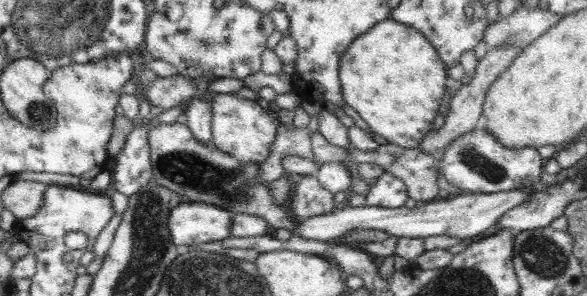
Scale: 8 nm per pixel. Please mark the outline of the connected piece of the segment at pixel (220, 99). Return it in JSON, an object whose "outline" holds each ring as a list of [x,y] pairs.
{"outline":[[[213,93],[210,100],[212,109],[212,136],[216,149],[233,156],[239,163],[250,164],[264,162],[270,154],[276,140],[276,119],[260,106],[257,100],[248,100],[238,95]]]}

